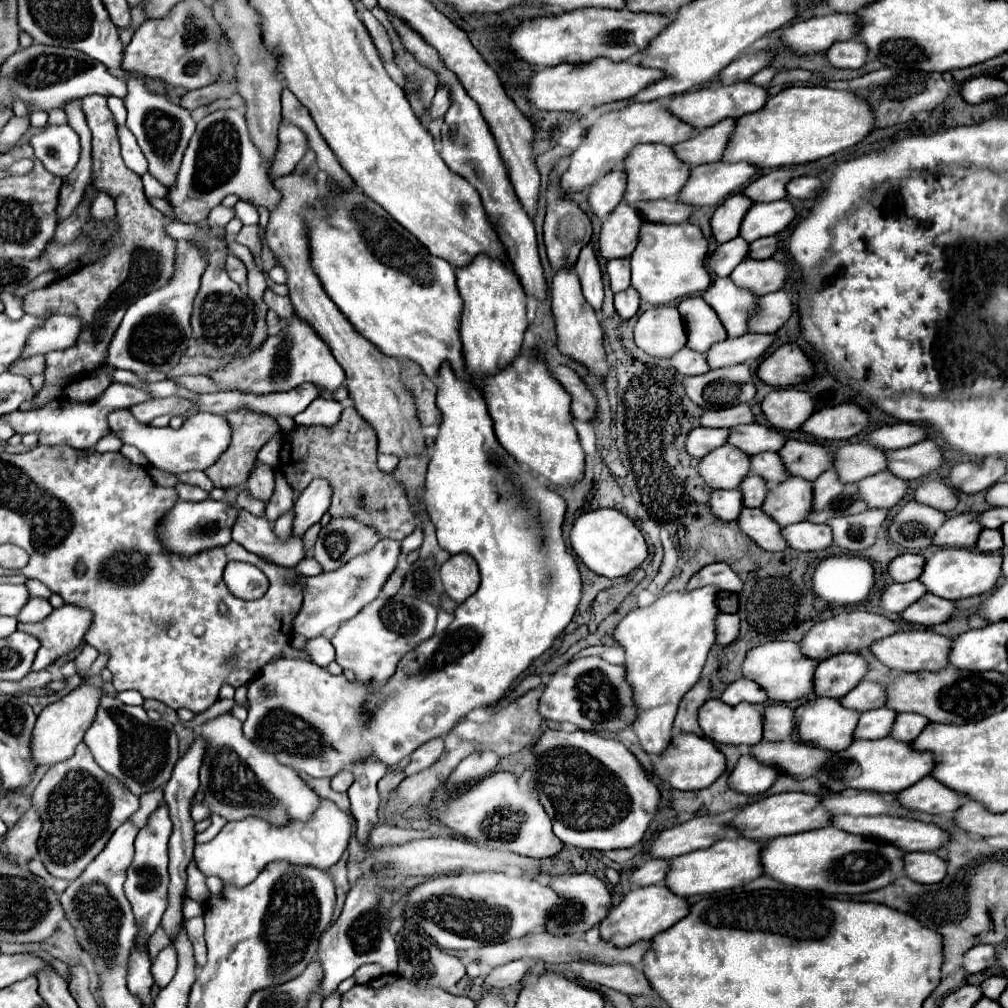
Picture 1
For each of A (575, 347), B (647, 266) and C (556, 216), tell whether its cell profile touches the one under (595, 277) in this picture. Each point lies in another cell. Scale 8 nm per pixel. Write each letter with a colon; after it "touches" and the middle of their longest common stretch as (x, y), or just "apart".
A: touches (582, 290)
B: apart
C: touches (579, 253)

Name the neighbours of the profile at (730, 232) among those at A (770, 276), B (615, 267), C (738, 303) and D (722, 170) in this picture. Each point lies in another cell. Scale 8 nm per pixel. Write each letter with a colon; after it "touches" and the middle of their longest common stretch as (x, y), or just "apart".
A: apart
B: apart
C: apart
D: touches (727, 197)

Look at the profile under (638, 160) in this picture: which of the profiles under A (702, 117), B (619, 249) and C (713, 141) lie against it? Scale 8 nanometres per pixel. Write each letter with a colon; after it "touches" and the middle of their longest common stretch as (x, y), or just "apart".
A: apart
B: touches (628, 202)
C: touches (680, 158)

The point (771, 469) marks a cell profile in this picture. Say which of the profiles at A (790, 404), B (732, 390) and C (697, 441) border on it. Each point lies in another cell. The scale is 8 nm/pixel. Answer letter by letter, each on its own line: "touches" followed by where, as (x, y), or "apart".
A: apart
B: apart
C: apart

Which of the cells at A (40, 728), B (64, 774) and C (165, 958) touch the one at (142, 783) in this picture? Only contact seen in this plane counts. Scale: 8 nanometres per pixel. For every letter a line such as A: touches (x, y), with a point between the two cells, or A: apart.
A: touches (94, 717)
B: touches (108, 772)
C: apart

